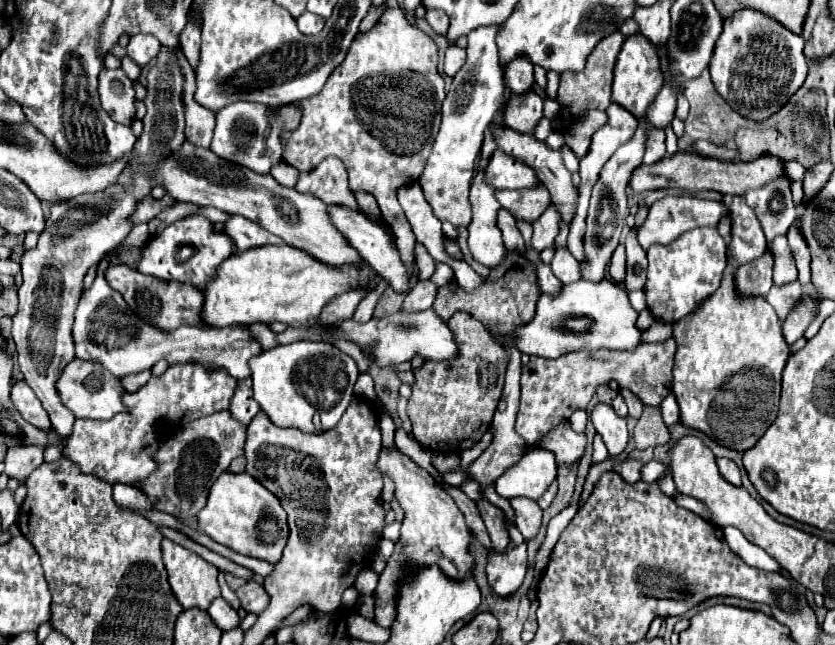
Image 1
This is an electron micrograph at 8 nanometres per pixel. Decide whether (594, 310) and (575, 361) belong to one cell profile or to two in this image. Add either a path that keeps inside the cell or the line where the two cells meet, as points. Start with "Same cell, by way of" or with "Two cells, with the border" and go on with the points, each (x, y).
Two cells, with the border (530, 357), (538, 356), (555, 359), (558, 358), (561, 354), (566, 354), (567, 352), (597, 351), (604, 349), (616, 351), (635, 351), (642, 344)

